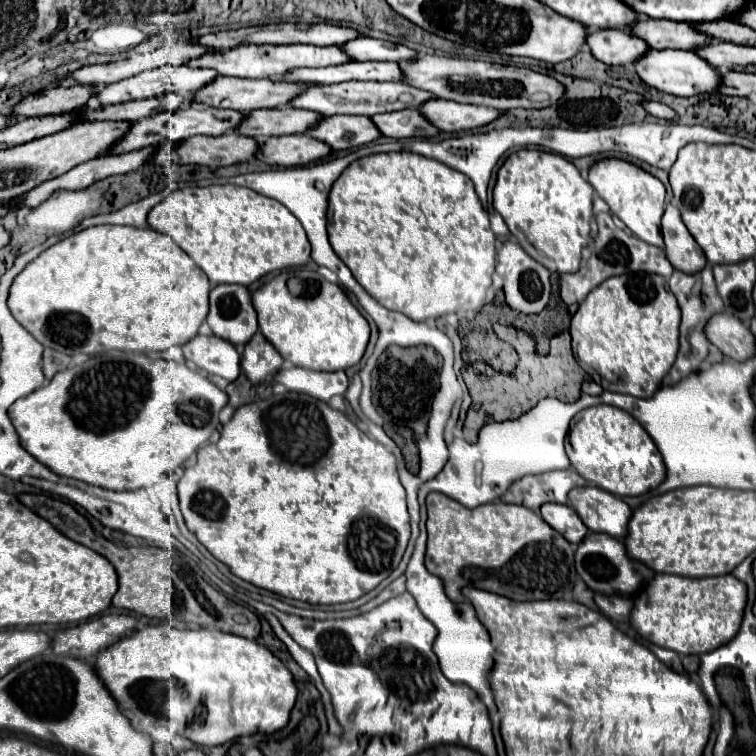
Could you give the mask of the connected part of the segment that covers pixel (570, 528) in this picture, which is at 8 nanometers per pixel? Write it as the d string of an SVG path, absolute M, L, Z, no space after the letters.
M542 504L540 516L546 524L550 524L572 544L578 544L588 532L588 528L578 518L578 514L566 504Z

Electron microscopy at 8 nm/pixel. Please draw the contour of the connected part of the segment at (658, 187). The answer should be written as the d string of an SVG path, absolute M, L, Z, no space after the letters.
M602 158L592 164L588 172L588 182L598 192L598 196L610 206L610 212L616 214L632 230L634 236L638 236L640 240L652 246L663 248L665 252L665 244L660 232L660 218L664 214L666 188L658 178L654 178L646 170L622 158Z

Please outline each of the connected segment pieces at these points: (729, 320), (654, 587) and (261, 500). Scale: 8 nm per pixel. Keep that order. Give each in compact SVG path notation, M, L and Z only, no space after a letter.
M720 312L706 322L706 338L732 360L746 360L754 354L754 336L734 316Z
M656 574L646 584L644 592L634 596L634 608L630 612L630 626L640 638L660 648L674 650L678 654L704 654L730 642L742 622L746 606L746 584L732 574L714 578L680 578L672 574Z
M286 392L280 396L272 396L268 400L258 400L258 402L240 406L234 412L232 420L224 424L220 432L220 440L216 444L208 444L200 448L196 464L184 470L184 476L178 480L178 498L180 498L180 510L188 530L216 560L224 562L232 574L236 574L238 578L258 588L270 590L284 598L294 598L310 604L350 602L374 590L398 566L410 538L406 490L400 484L394 454L386 450L382 444L378 444L376 440L372 440L370 436L366 436L364 432L360 432L356 424L352 424L342 412L336 412L326 402L320 402L312 396L298 394L298 392Z

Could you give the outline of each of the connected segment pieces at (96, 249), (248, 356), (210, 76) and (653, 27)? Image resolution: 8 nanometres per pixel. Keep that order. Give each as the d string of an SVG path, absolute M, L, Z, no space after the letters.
M92 226L56 242L38 258L34 258L14 278L8 294L8 308L12 316L42 346L68 356L80 352L94 354L100 350L148 354L168 350L170 346L182 346L196 336L204 316L208 314L208 292L210 282L206 274L172 238L150 228L140 230L132 226Z
M260 332L252 336L252 340L246 344L242 352L242 370L252 384L270 378L272 374L278 372L278 368L282 368L282 364L284 364L282 356Z
M162 66L162 68L156 68L156 70L146 70L146 72L140 72L132 78L126 78L126 80L120 80L116 84L108 84L104 86L102 90L98 90L94 96L98 98L98 102L102 106L108 106L108 104L120 104L120 102L128 102L128 100L142 100L142 98L156 98L156 96L162 96L162 94L168 94L168 92L178 92L180 96L190 96L194 94L198 88L202 88L204 84L212 82L218 74L214 70L194 70L194 68L188 68L188 66L180 66L180 68L174 68L174 66Z
M636 20L630 26L632 34L638 34L650 48L664 50L664 48L680 48L692 50L698 46L708 44L712 38L706 34L696 32L692 24L686 22L672 22L672 20Z

